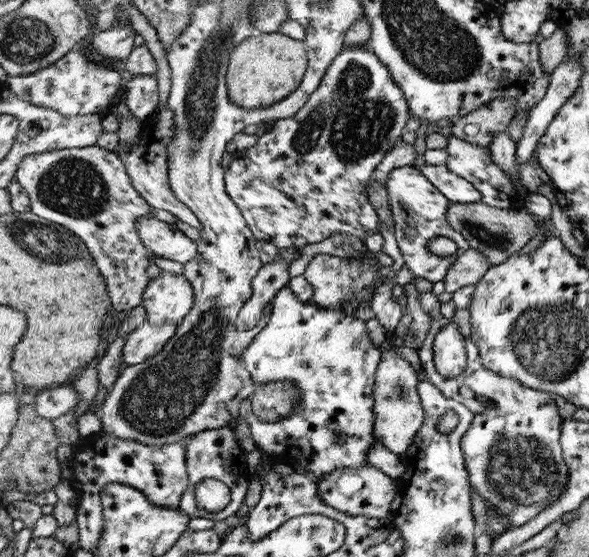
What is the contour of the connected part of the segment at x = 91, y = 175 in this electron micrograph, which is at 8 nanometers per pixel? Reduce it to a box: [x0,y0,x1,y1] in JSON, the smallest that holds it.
[16,144,157,312]

